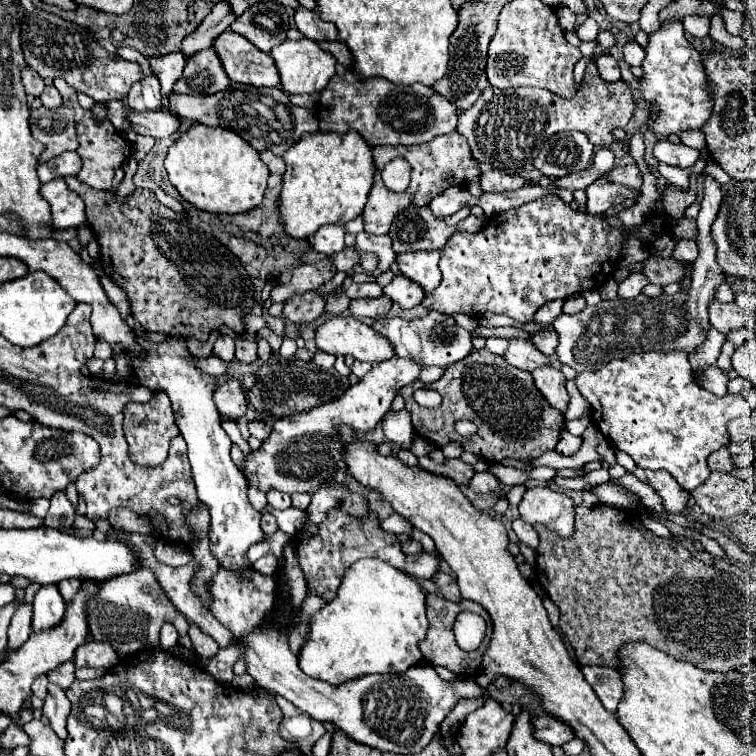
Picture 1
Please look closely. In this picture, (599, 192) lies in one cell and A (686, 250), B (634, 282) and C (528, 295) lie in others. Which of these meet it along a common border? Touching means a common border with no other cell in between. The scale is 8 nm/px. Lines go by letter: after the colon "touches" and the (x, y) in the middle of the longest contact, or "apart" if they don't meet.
A: apart
B: apart
C: touches (593, 215)

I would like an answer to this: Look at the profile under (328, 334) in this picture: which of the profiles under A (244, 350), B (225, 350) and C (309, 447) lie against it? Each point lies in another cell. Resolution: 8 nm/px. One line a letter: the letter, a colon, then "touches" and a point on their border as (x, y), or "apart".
A: apart
B: apart
C: touches (384, 359)

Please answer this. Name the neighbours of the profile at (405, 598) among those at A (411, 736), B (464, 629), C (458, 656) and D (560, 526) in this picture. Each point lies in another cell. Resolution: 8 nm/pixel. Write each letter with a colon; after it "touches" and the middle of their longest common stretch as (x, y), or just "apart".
A: touches (353, 678)
B: apart
C: touches (427, 628)
D: apart

